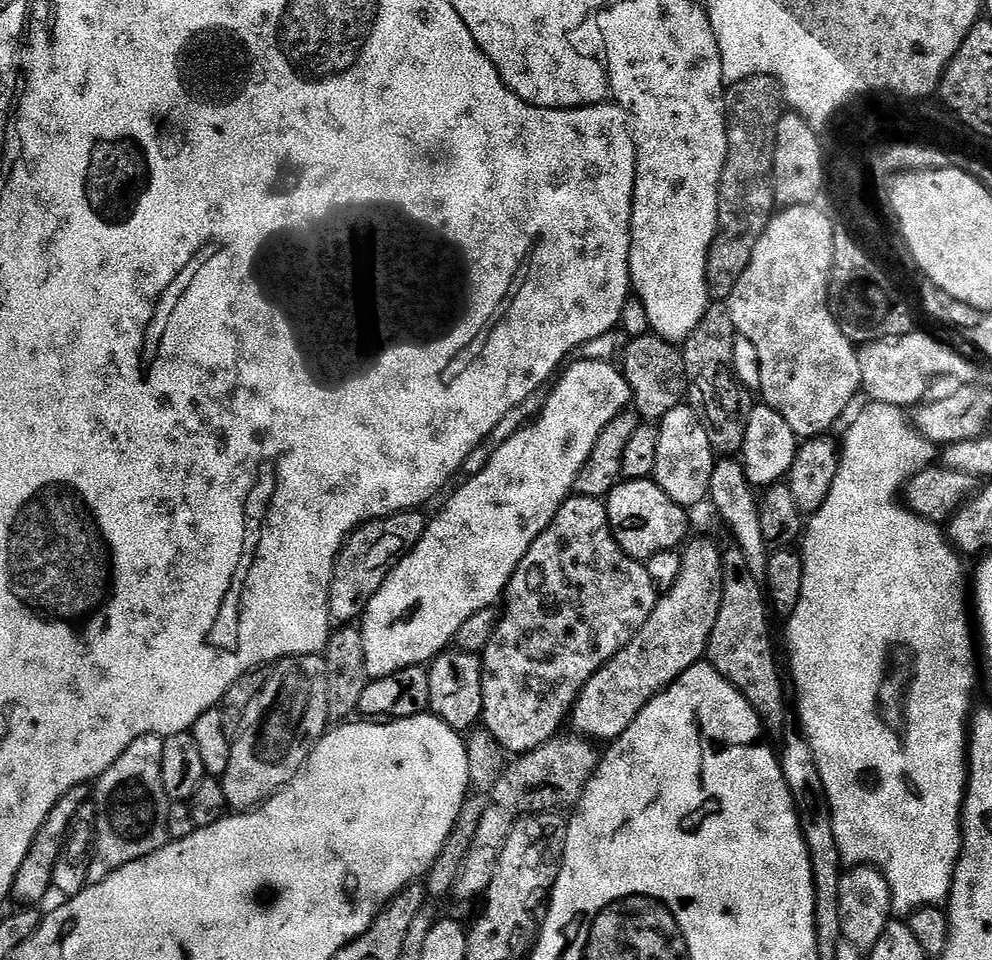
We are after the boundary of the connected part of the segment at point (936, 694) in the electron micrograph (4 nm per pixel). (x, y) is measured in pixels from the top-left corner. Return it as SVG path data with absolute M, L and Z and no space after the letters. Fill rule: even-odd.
M875 402L869 403L867 406L869 408L862 409L861 412L857 414L856 421L845 430L844 444L842 440L838 448L840 461L838 462L836 477L830 486L830 494L826 498L826 502L822 502L820 509L817 512L811 513L809 520L812 521L810 521L809 524L807 521L806 531L802 536L802 543L804 542L804 548L802 547L804 569L802 570L800 597L794 606L791 616L787 617L786 620L786 624L788 624L788 660L792 663L792 680L796 683L796 712L800 715L800 725L798 725L798 728L804 739L808 741L808 749L812 752L814 766L820 775L819 787L822 789L822 796L826 801L826 807L831 816L834 842L836 843L840 859L848 866L867 866L879 869L879 872L884 876L890 888L893 913L899 914L899 912L904 912L903 914L911 914L918 908L930 908L943 905L945 901L947 901L948 890L952 887L952 871L956 869L956 861L960 851L960 810L964 805L964 791L968 786L968 763L966 761L968 756L968 731L966 725L969 723L970 713L974 708L974 705L972 705L972 696L968 693L972 688L972 683L976 680L976 672L972 669L971 660L972 644L974 648L974 634L973 631L971 634L968 630L968 620L970 624L969 609L968 612L964 609L964 568L960 565L961 557L948 543L945 535L937 525L927 520L921 520L898 503L898 497L901 495L902 489L908 480L914 474L918 474L933 463L932 452L934 452L934 445L931 444L930 441L925 440L919 432L913 430L909 425L909 429L904 425L905 413L901 411L901 409L890 406L889 404L878 404Z

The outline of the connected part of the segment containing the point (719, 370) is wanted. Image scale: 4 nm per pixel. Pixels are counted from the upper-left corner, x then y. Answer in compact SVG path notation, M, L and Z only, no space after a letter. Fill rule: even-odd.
M712 306L682 344L685 360L682 375L686 381L687 403L700 419L713 453L728 458L735 457L743 449L746 419L746 404L740 401L742 388L731 366L733 343L734 329L727 307Z

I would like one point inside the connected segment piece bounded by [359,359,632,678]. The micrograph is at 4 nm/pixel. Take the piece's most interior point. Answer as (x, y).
(464, 562)

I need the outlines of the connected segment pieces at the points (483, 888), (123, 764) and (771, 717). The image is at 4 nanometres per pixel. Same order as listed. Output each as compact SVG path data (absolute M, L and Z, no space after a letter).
M560 734L547 740L541 748L535 748L532 752L517 755L513 759L516 761L513 764L511 761L500 773L491 792L487 793L488 805L485 806L484 813L479 813L470 850L466 858L462 858L462 866L452 886L453 897L457 896L460 900L472 900L475 896L476 899L483 897L494 878L502 846L518 821L527 815L564 814L575 809L590 778L596 773L601 753L595 752L592 749L595 747L589 741L575 734L570 734L569 737L564 735Z
M143 736L134 742L102 773L94 784L94 843L88 883L105 880L114 870L138 862L169 843L166 830L168 796L162 786L162 750L164 740L158 736Z
M739 550L725 551L722 556L722 583L720 585L720 609L710 630L707 663L718 670L721 681L732 684L742 694L749 707L760 716L761 725L780 724L784 720L784 690L780 686L780 674L776 670L776 660L772 657L772 644L768 641L768 620L764 617L766 600L757 577L744 567L744 555Z

